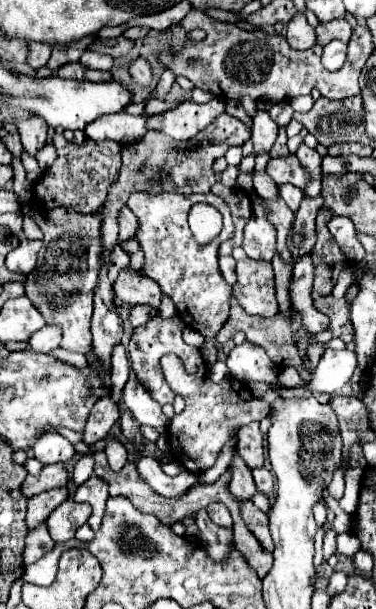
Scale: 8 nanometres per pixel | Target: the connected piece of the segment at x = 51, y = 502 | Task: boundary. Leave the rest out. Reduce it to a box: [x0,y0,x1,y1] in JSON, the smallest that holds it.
[26,487,68,529]

